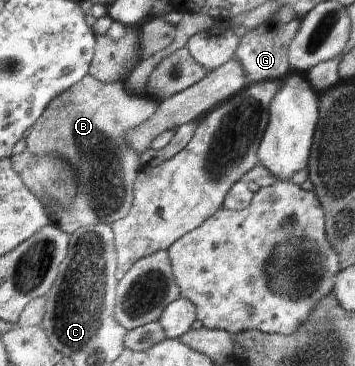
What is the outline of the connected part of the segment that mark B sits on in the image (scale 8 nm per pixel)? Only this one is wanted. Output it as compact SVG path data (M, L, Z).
M89 74L71 90L65 91L56 101L53 101L45 115L32 127L26 138L27 150L34 154L59 153L63 155L79 175L79 193L71 205L55 203L48 211L52 214L53 221L67 233L74 234L82 227L97 225L97 223L115 223L132 211L135 202L135 181L139 177L139 161L135 161L135 153L121 153L123 133L127 135L131 127L141 125L141 121L151 118L151 111L155 111L159 100L149 96L135 95L125 91L123 83L101 83Z

